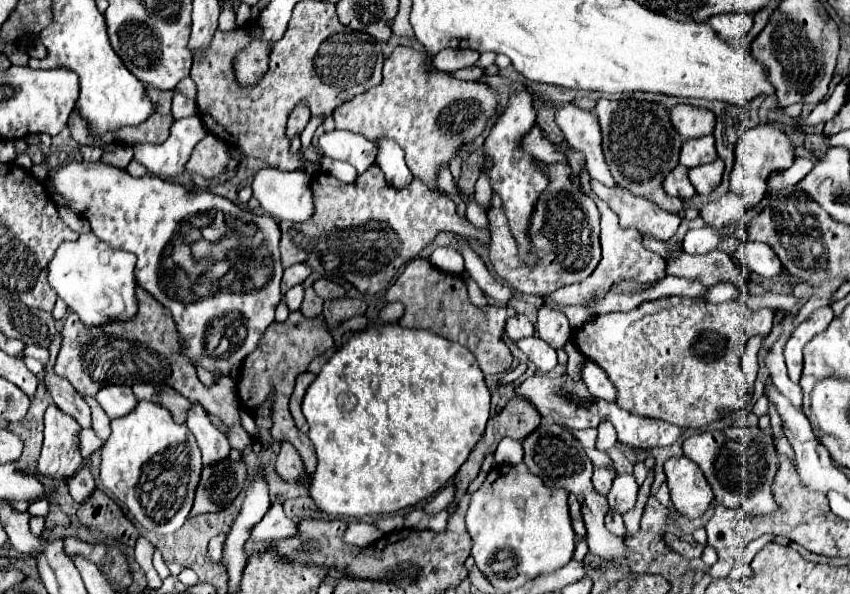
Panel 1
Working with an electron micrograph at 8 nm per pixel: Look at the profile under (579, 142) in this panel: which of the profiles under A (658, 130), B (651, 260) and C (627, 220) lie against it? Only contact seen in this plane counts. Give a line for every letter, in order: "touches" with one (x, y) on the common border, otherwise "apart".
A: touches (602, 148)
B: touches (588, 172)
C: touches (602, 182)

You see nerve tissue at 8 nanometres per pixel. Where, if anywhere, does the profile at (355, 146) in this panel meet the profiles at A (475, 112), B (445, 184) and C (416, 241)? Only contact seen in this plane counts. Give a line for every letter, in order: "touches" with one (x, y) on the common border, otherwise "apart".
A: touches (357, 133)
B: apart
C: touches (367, 168)

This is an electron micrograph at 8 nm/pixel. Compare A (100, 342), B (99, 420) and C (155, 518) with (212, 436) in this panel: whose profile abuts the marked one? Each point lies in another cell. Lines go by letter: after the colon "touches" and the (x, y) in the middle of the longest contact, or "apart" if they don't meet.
A: touches (201, 405)
B: apart
C: touches (196, 442)

